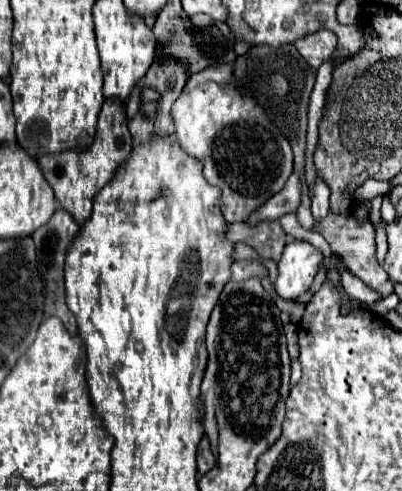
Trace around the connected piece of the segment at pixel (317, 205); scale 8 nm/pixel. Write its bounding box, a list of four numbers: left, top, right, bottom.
[311,178,329,224]

